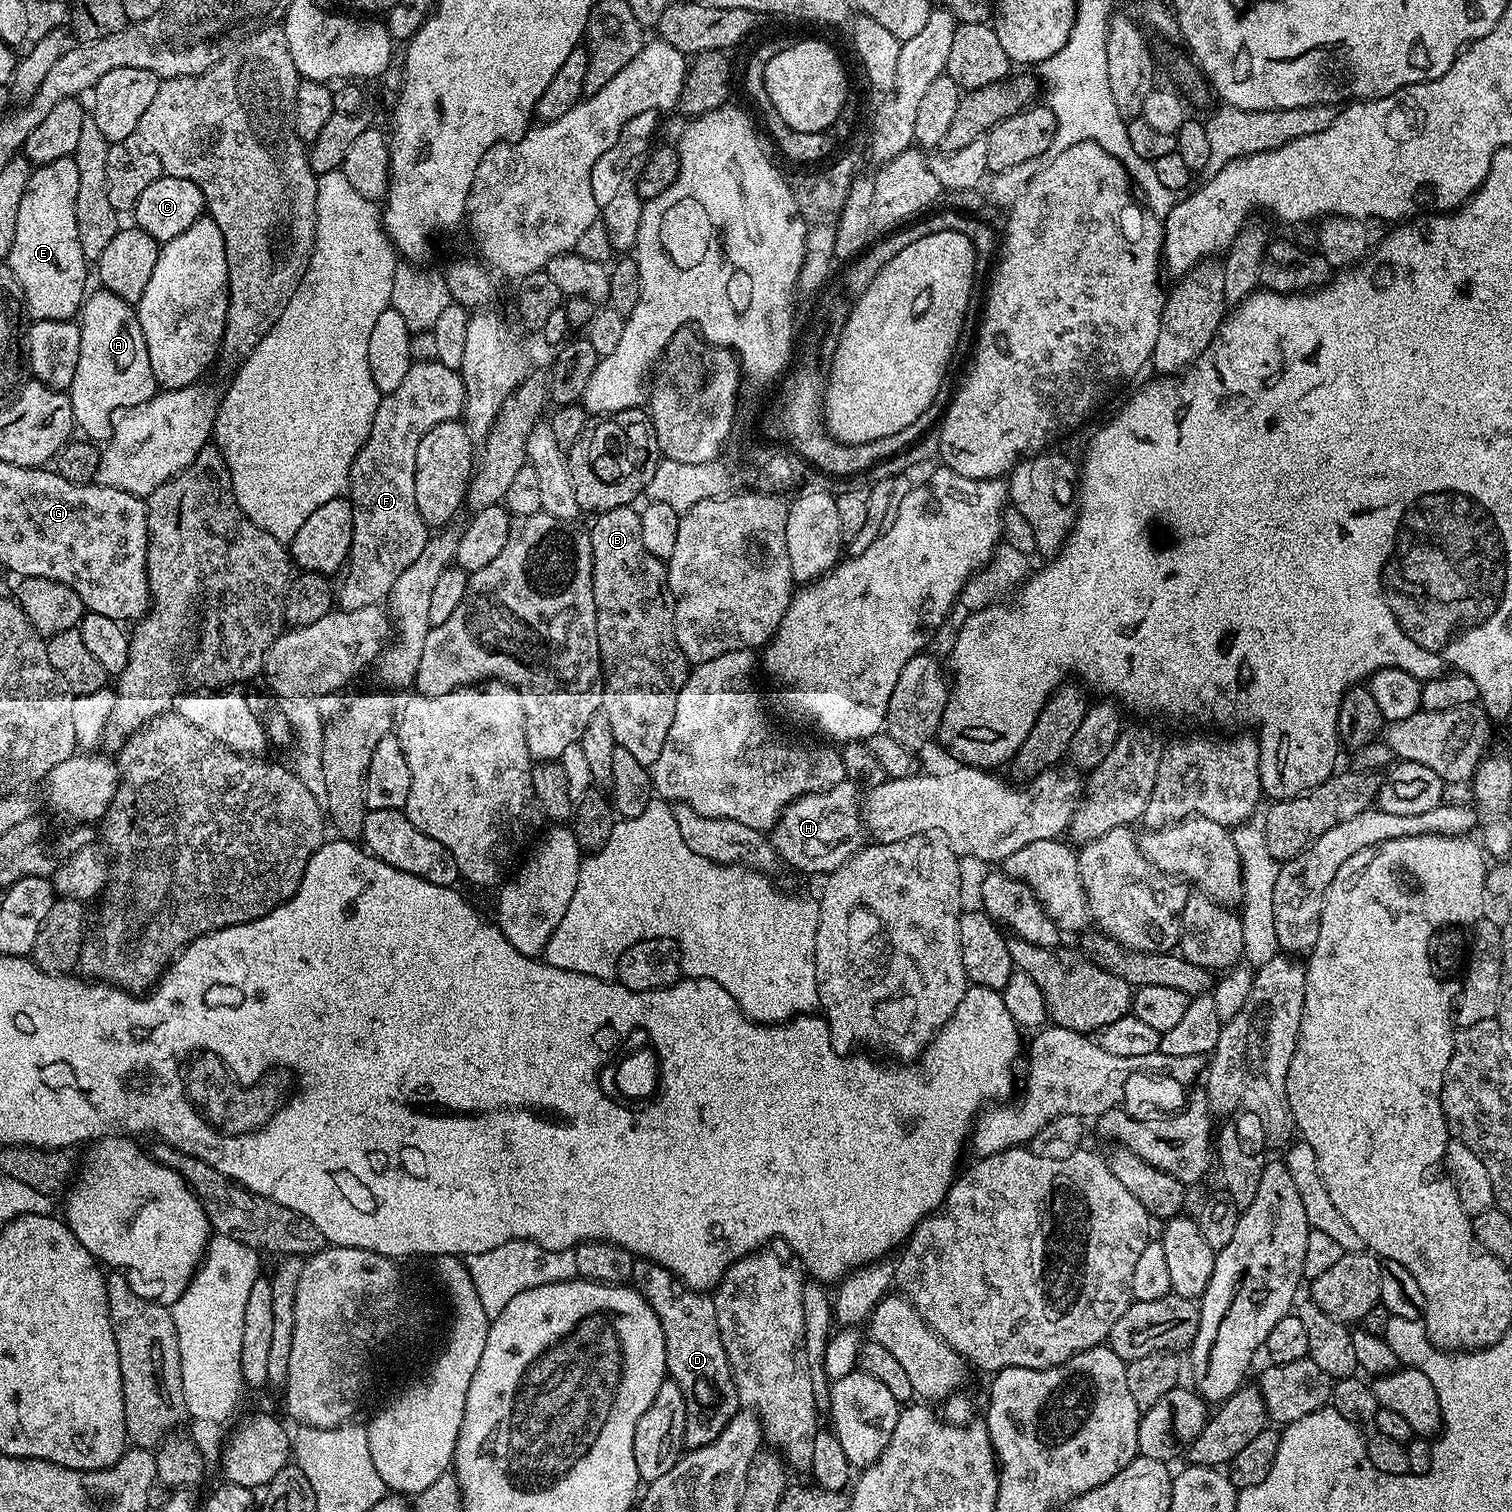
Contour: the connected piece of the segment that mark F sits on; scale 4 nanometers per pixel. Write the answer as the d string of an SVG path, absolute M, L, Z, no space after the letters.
M437 359L416 360L406 378L393 392L381 395L380 405L374 414L370 434L358 450L348 475L348 486L352 502L352 545L348 551L344 585L338 588L338 604L343 611L358 610L362 606L387 601L398 574L422 554L430 529L422 514L418 514L418 502L414 498L414 470L418 458L418 442L438 422L460 420L464 410L464 383L459 371L448 368Z

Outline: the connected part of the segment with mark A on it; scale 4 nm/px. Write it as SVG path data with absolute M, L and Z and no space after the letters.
M97 290L85 299L78 313L78 323L82 346L78 350L74 382L67 389L72 399L72 419L75 427L79 431L81 428L89 441L104 442L112 435L114 417L145 404L156 395L158 385L150 370L146 338L142 338L142 326L133 305L118 298L118 294Z

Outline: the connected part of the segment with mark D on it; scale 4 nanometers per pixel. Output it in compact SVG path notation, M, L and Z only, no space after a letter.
M633 1259L631 1283L636 1291L644 1296L646 1302L654 1310L654 1314L660 1319L662 1334L666 1342L668 1376L676 1383L678 1390L682 1390L682 1398L686 1402L683 1443L689 1449L713 1443L722 1430L725 1430L732 1416L738 1412L736 1383L732 1381L732 1371L728 1365L726 1350L722 1346L715 1299L703 1291L684 1287L683 1283L677 1280L670 1270L658 1266L652 1260Z

